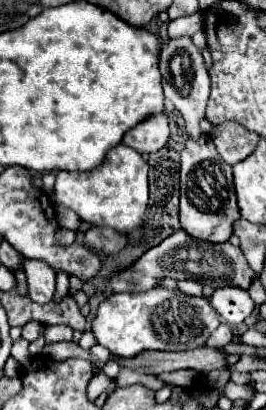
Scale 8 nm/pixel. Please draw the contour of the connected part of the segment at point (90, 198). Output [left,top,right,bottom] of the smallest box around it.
[53,144,149,232]

